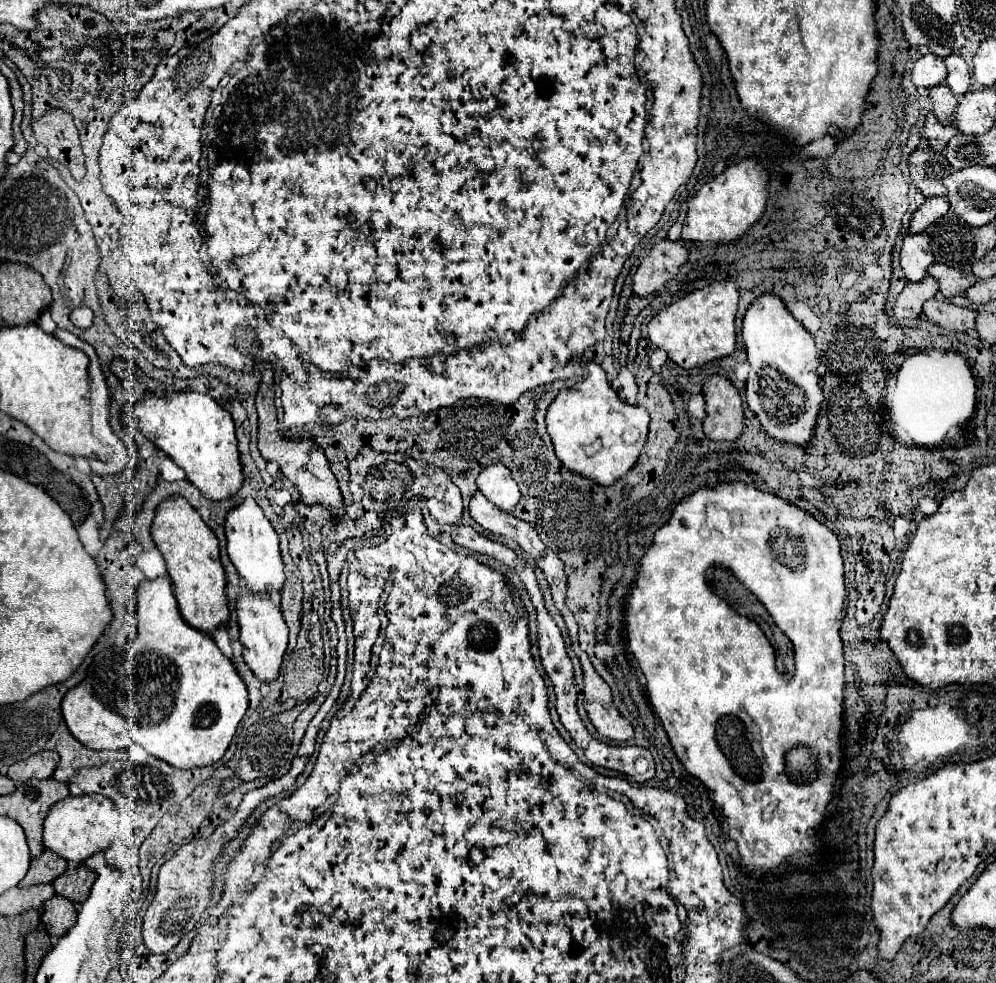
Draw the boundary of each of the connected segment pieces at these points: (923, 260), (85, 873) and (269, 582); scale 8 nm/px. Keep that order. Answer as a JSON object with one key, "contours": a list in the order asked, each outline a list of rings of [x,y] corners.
{"contours":[[[[908,234],[902,242],[900,266],[910,282],[918,282],[926,276],[926,268],[934,262],[926,234]]],[[[70,864],[66,872],[60,874],[52,884],[60,896],[72,902],[84,902],[86,896],[90,894],[90,886],[94,884],[94,880],[96,880],[94,870],[86,868],[84,864]]],[[[246,498],[242,504],[228,510],[226,516],[226,540],[228,540],[228,556],[236,566],[238,574],[246,580],[246,588],[250,592],[280,592],[284,584],[284,564],[280,560],[278,534],[272,524],[254,502],[254,498]]]]}

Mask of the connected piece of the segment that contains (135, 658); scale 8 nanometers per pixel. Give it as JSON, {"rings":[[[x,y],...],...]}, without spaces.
{"rings":[[[154,578],[154,580],[142,580],[138,584],[138,634],[124,646],[124,648],[118,648],[118,646],[110,646],[110,648],[104,648],[102,652],[96,654],[94,662],[90,664],[86,676],[78,686],[74,686],[72,690],[66,692],[64,700],[62,700],[62,714],[64,714],[64,720],[66,720],[66,726],[68,730],[90,750],[120,750],[120,748],[128,748],[130,744],[140,744],[148,754],[176,766],[176,768],[194,768],[194,766],[208,766],[208,764],[214,764],[218,762],[226,748],[230,746],[230,740],[236,732],[236,726],[238,722],[242,720],[242,716],[246,714],[246,708],[248,708],[248,692],[246,692],[246,686],[242,682],[242,678],[238,676],[234,664],[230,658],[226,658],[220,648],[216,646],[214,638],[202,630],[196,630],[192,628],[184,618],[182,614],[178,612],[178,604],[176,604],[176,598],[172,594],[172,584],[168,578]]]}

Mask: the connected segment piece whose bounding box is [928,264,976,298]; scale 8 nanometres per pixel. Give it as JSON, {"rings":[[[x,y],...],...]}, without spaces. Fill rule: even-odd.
{"rings":[[[936,264],[928,268],[928,274],[938,280],[940,294],[946,298],[964,294],[976,282],[976,276],[972,272],[962,272],[958,268],[936,268]]]}

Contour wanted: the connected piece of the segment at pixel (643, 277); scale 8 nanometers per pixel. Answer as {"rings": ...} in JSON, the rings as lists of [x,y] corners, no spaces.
{"rings":[[[660,240],[644,256],[638,272],[634,274],[634,292],[638,296],[648,296],[656,292],[664,282],[672,280],[680,266],[688,258],[688,248],[682,242]]]}

